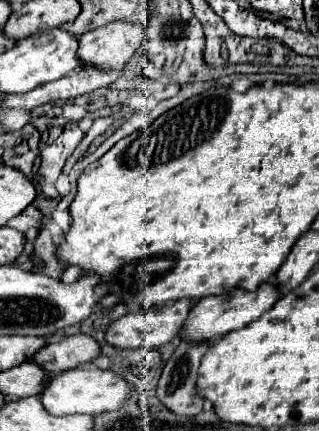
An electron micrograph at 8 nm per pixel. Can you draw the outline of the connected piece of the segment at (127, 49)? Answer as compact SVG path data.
M112 21L80 37L78 57L86 65L102 69L122 69L138 51L144 39L144 25L132 21Z

